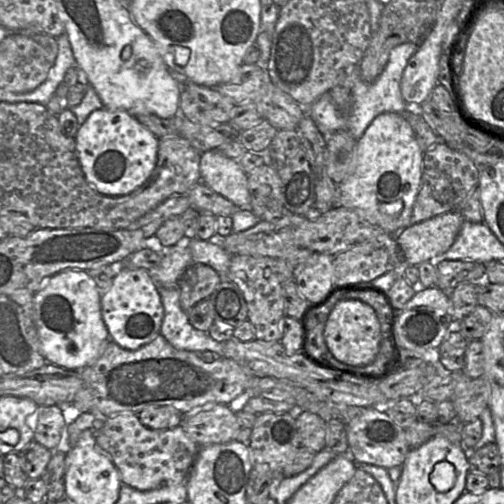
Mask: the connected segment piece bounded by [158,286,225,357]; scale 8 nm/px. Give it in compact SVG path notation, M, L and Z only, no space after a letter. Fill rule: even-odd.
M158 286L164 308L160 334L176 349L192 352L212 351L219 357L224 356L225 342L214 340L208 331L194 328L188 321L186 311L180 304L178 287Z

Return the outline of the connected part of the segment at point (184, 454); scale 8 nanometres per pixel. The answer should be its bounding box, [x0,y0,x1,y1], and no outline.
[94,413,200,491]

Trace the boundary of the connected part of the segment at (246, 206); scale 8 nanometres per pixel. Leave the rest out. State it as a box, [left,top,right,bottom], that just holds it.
[201,149,251,211]

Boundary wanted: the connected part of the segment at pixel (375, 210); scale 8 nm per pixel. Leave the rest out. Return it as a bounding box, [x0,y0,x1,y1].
[334,114,423,235]

